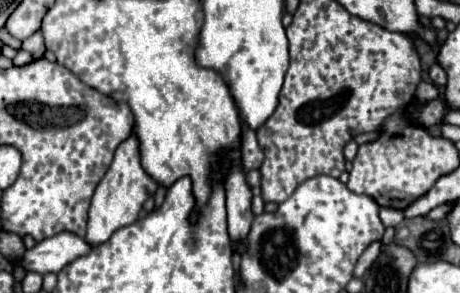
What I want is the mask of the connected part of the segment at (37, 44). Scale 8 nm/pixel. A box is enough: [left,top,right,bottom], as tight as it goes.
[23,31,45,58]

